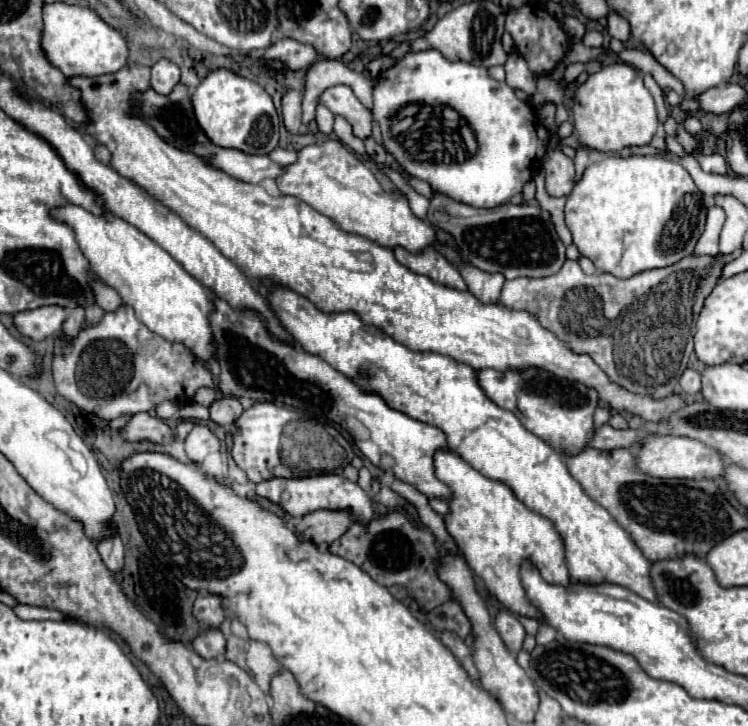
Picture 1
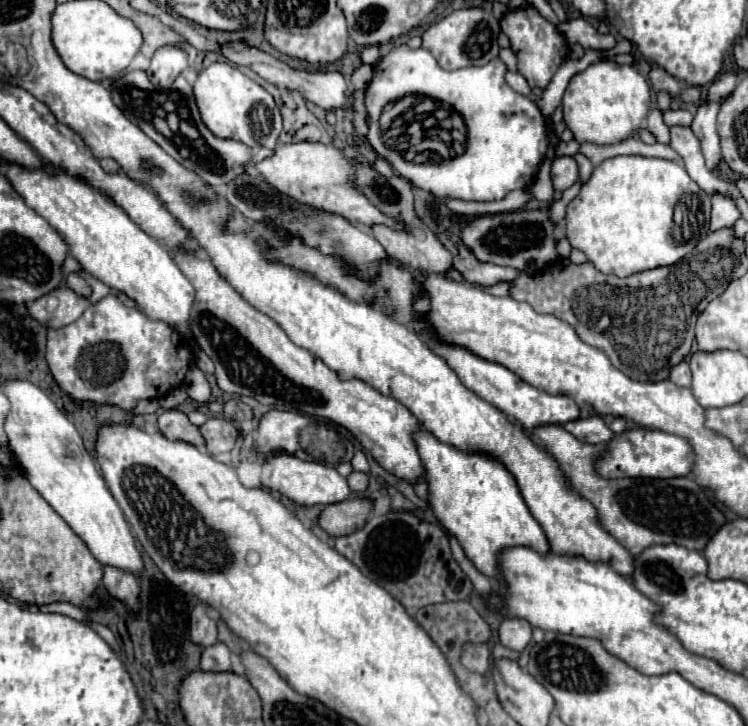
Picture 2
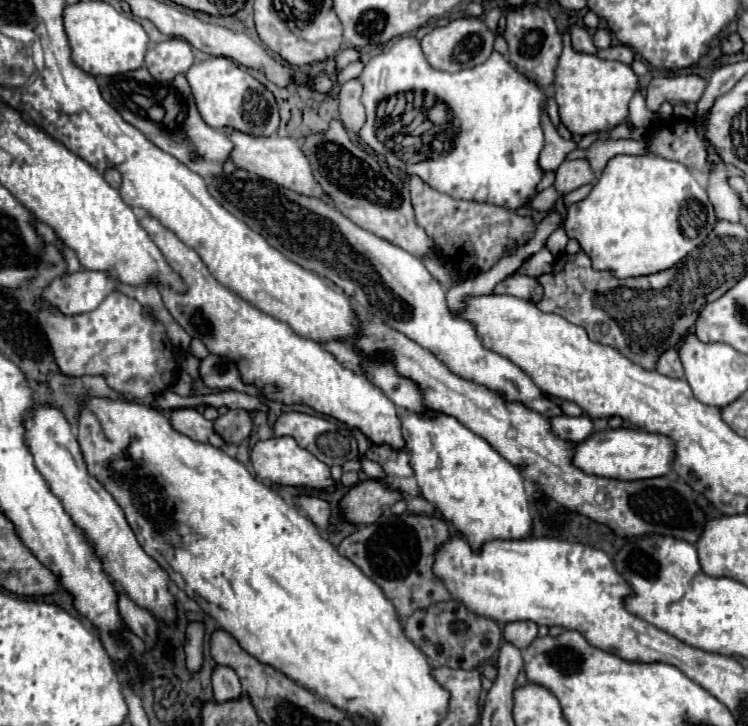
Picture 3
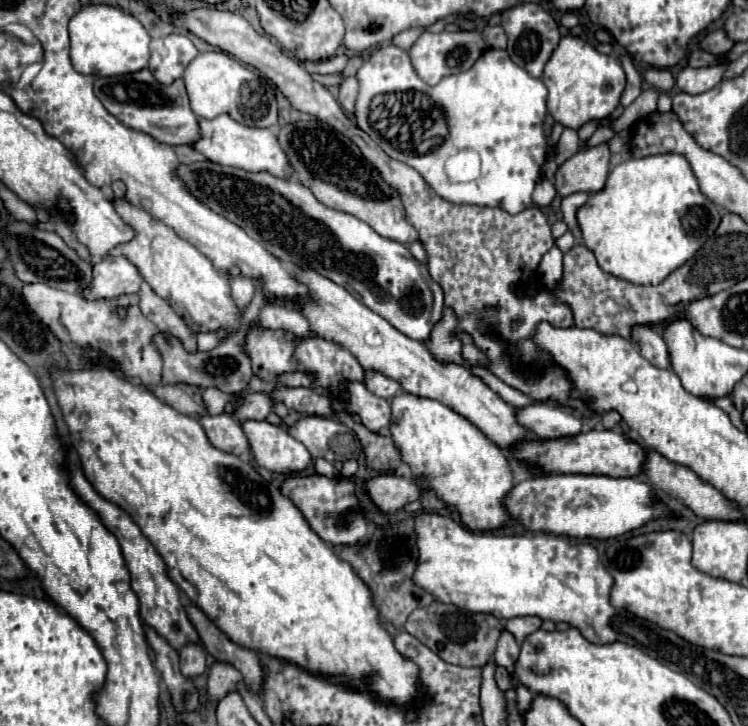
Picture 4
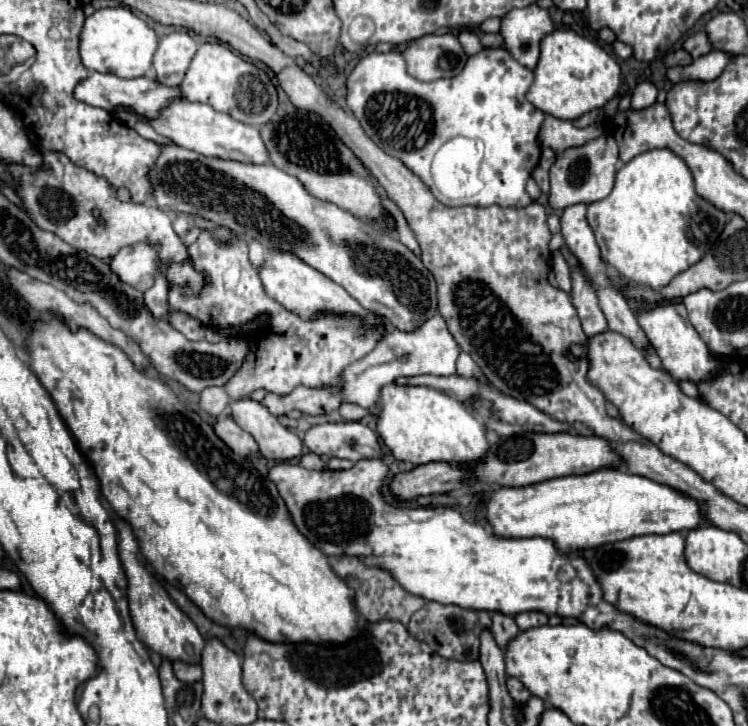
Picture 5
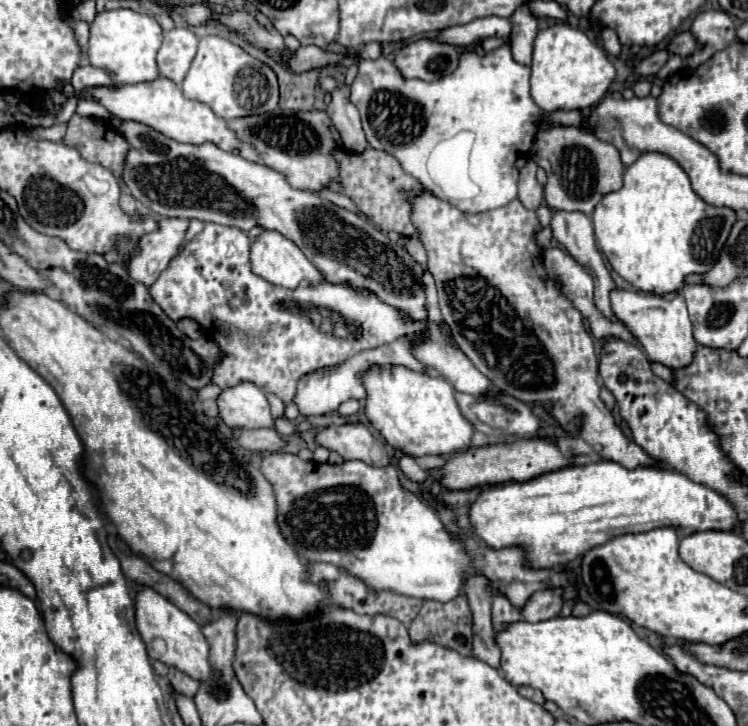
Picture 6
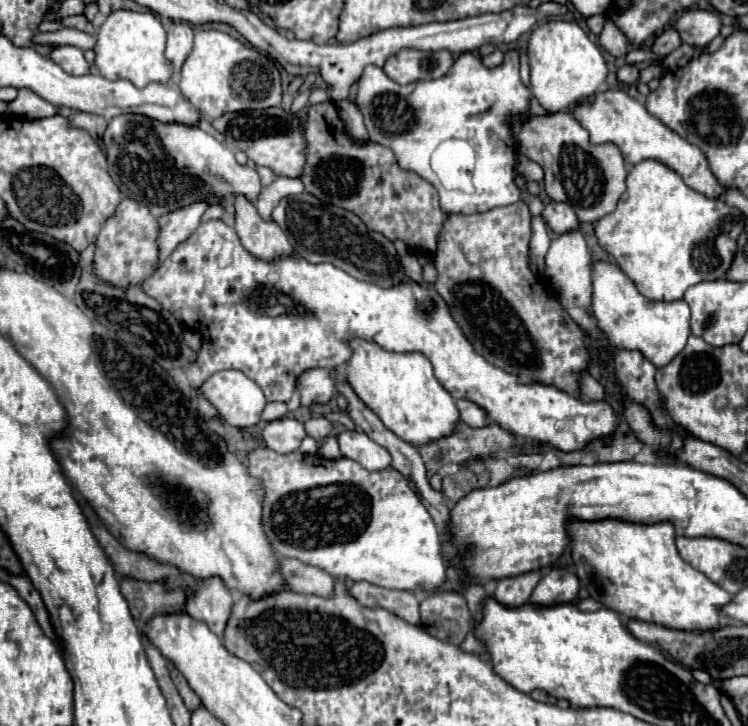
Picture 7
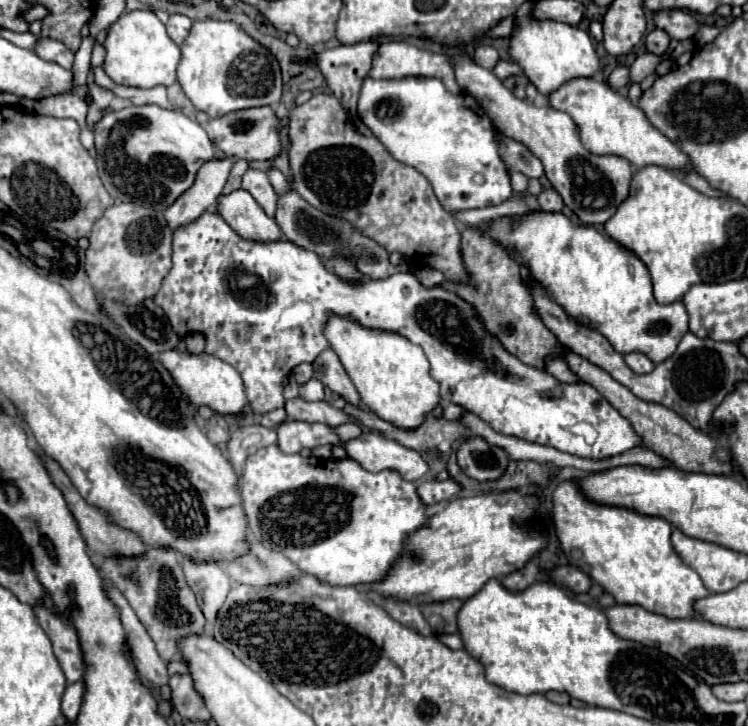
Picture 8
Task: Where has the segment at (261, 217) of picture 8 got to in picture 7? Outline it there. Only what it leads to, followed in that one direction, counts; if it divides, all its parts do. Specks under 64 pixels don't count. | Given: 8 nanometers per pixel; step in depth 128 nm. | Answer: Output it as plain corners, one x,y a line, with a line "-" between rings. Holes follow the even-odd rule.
236,196
234,200
234,228
242,246
256,258
274,260
294,254
282,228
274,220
262,220
246,196

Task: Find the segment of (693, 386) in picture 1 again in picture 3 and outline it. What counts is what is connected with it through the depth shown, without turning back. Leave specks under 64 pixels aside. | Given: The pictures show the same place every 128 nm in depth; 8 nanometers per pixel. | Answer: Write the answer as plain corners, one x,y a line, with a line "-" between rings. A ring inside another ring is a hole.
670,348
670,350
664,350
656,362
656,370
664,376
670,376
670,378
684,378
684,370
682,370
682,362
678,358
678,352
676,348

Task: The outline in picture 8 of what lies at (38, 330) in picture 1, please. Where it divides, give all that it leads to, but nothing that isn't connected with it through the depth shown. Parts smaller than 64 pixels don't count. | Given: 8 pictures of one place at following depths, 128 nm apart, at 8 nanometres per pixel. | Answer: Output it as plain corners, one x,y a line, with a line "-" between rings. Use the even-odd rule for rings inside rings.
222,156
216,160
208,160
200,166
192,188
188,188
188,192
184,192
184,196
180,196
164,212
164,218
172,230
196,220
200,214
214,208
216,198
222,194
222,188
228,180
232,164
232,158

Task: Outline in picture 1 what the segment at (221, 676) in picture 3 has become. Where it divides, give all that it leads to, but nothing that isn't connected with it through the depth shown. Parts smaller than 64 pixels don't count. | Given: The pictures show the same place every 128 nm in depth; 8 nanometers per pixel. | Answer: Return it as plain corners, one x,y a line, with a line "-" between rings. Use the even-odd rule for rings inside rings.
206,628
194,642
192,648
204,658
204,660
214,660
218,656
224,656
226,652
226,638
222,636
220,630

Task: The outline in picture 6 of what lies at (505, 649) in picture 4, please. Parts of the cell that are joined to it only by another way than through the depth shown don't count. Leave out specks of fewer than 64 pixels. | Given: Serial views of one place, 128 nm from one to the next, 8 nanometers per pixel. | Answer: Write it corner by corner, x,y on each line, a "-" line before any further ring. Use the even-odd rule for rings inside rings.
494,592
494,602
492,602
492,622
494,622
494,628
496,628
496,630
502,630
504,624
508,624
508,622
520,620
520,618
522,618
520,612
522,612
522,610
516,608
516,606
512,606
510,600
508,600
504,594

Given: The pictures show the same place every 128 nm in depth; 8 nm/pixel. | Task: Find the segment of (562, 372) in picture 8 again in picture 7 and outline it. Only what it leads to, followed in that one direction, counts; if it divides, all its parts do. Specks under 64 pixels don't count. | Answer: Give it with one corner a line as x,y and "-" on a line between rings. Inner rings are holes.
580,372
580,390
582,390
584,398
604,400
604,388
586,372

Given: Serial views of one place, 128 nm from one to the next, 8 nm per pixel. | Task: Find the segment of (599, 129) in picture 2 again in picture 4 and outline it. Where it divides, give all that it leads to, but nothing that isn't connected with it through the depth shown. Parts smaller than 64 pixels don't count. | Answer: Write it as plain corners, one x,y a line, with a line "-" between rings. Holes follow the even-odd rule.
564,36
544,66
542,82
548,88
548,112
562,126
578,130
582,124
610,116
616,110
626,86
626,76
616,56
600,54
577,36

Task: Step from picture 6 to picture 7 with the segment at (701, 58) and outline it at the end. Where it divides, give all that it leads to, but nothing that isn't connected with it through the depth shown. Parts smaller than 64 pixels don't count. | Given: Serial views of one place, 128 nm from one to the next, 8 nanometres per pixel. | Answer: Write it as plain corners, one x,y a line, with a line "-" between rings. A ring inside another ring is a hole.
686,10
674,22
682,42
690,46
706,46
720,34
720,26
720,18
708,10

